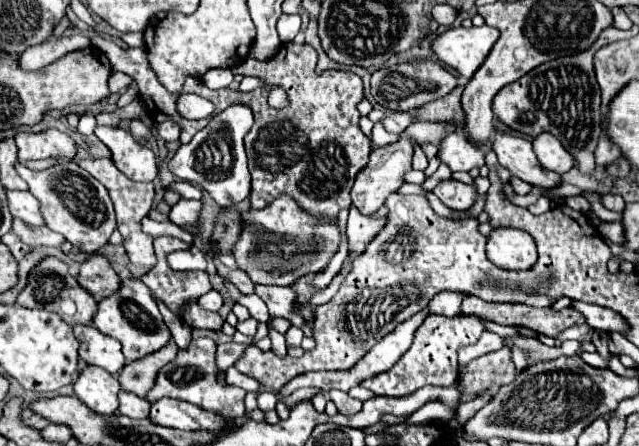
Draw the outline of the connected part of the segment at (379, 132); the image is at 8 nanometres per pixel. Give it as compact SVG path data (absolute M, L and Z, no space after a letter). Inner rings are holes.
M381 122L375 123L372 129L372 142L376 146L386 146L399 140L399 134L387 132Z

